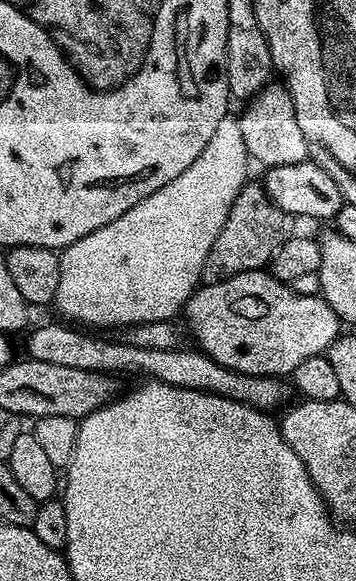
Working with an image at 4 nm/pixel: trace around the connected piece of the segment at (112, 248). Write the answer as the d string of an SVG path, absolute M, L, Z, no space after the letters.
M225 120L218 132L202 148L202 156L180 178L162 184L146 200L134 204L130 212L122 212L118 220L110 220L98 232L74 240L60 254L60 292L54 306L73 318L73 323L92 328L97 322L125 322L125 327L140 326L144 322L162 322L166 316L176 316L192 299L192 293L201 285L204 265L230 208L246 184L244 178L244 141L237 123Z

